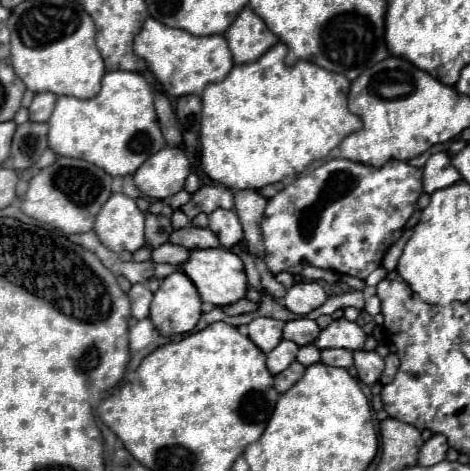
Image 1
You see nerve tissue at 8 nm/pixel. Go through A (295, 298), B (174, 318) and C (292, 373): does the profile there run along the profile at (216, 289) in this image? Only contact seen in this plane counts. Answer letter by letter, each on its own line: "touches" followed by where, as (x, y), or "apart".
A: apart
B: touches (192, 283)
C: apart

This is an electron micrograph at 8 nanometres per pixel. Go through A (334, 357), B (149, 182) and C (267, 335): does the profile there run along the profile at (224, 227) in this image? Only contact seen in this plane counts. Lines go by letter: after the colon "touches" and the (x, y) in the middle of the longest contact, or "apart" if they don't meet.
A: apart
B: apart
C: apart

